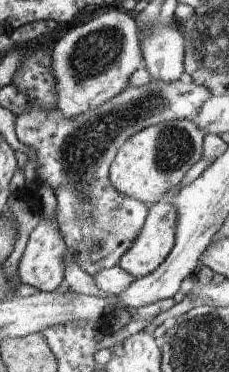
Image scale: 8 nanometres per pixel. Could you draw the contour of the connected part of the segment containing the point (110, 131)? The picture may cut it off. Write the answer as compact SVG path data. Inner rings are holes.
M181 77L172 82L151 80L139 87L126 87L98 108L87 110L74 118L66 118L58 107L54 110L44 110L29 101L25 111L16 116L16 135L19 141L35 151L36 180L39 183L53 182L52 192L58 203L55 221L60 227L66 247L88 274L94 276L105 268L116 266L122 255L134 244L148 214L144 203L119 193L111 183L110 165L119 148L132 135L146 127L169 120L188 119L197 122L200 107L211 96L212 93L207 87L200 86L191 78Z

